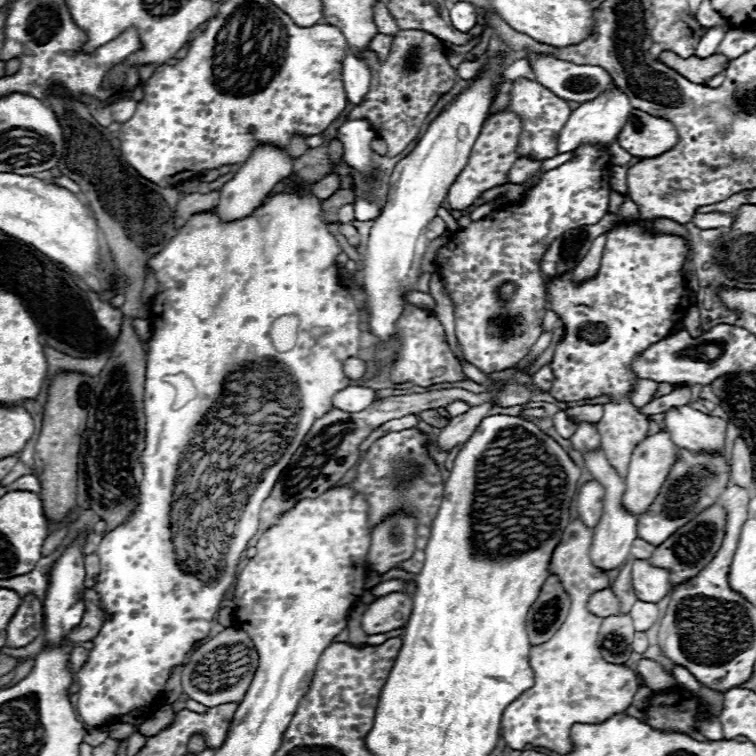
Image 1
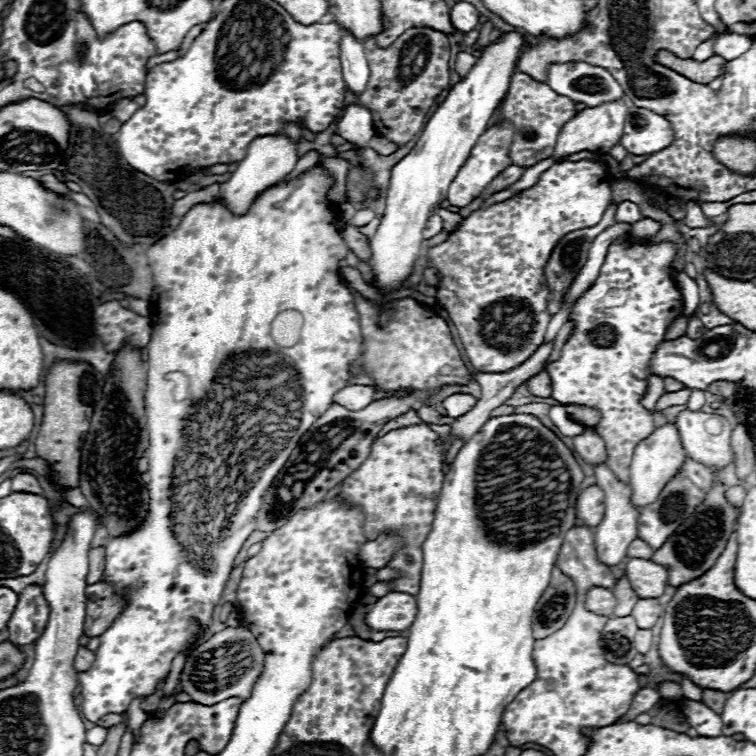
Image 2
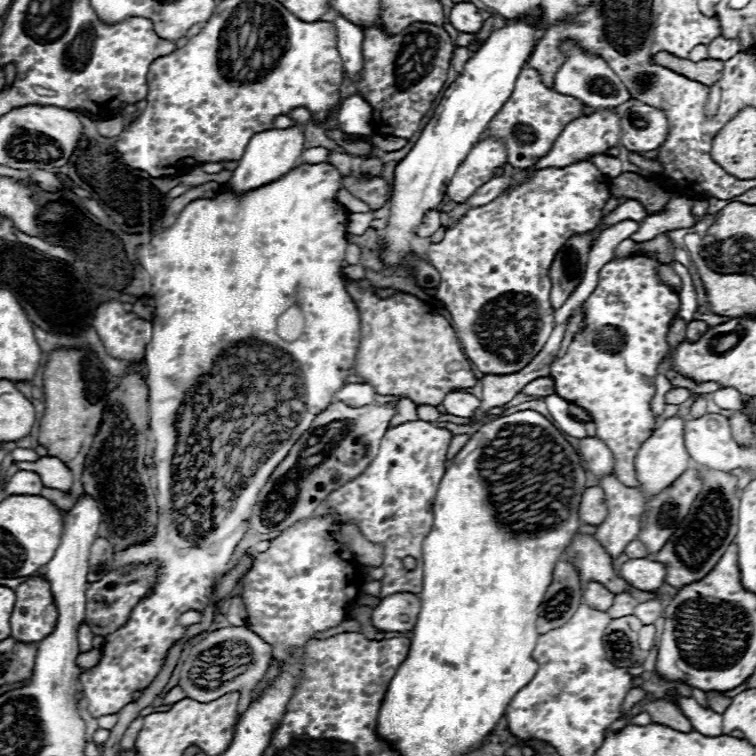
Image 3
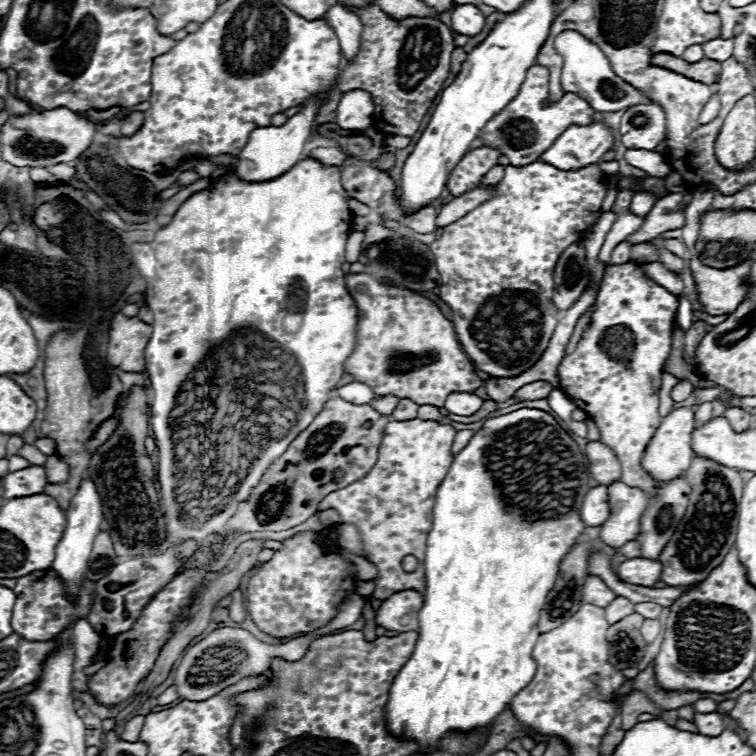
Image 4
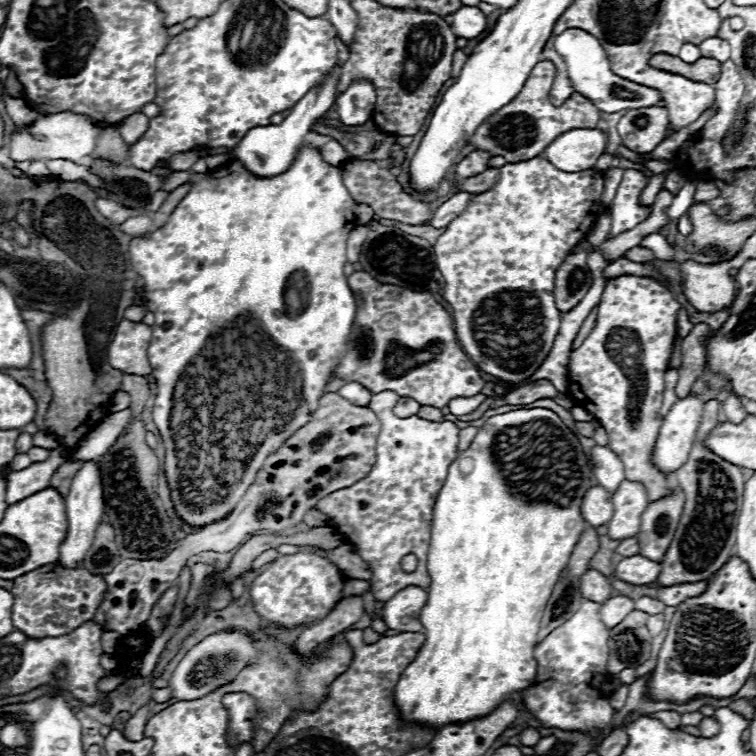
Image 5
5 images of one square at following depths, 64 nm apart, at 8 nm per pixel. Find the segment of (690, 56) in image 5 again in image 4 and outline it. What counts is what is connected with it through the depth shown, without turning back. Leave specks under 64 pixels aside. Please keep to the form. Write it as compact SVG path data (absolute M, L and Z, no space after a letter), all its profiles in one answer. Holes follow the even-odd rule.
M694 44L694 46L688 46L688 48L684 50L684 54L682 54L680 58L684 58L686 62L698 62L698 60L702 60L702 58L704 58L704 52L702 52L702 46L700 46L700 44Z

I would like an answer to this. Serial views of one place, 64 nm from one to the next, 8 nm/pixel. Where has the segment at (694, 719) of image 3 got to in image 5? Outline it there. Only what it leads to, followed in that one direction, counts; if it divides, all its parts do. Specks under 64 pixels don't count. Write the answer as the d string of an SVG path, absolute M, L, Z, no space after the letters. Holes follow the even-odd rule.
M704 718L702 724L700 724L700 732L702 732L704 738L710 738L710 736L718 734L718 730L720 730L720 724L714 718Z

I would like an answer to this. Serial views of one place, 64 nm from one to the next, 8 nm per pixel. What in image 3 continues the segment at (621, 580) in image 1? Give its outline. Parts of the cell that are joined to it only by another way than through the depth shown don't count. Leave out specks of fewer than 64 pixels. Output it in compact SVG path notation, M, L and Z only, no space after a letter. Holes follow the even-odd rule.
M618 594L614 598L614 604L608 608L608 616L612 620L616 618L622 618L622 616L630 616L634 614L634 608L636 608L638 602L632 602L632 596L630 594Z

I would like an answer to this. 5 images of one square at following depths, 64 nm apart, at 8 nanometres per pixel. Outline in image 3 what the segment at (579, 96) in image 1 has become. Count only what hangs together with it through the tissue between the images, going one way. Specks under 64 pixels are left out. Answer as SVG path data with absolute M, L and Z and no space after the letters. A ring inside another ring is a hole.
M576 44L570 50L570 58L556 72L556 80L554 82L556 82L556 92L566 94L566 96L574 96L574 98L582 100L590 108L600 108L600 110L602 108L616 108L616 106L624 104L624 102L632 100L628 88L620 82L620 78L614 74L614 70L600 56L586 54Z

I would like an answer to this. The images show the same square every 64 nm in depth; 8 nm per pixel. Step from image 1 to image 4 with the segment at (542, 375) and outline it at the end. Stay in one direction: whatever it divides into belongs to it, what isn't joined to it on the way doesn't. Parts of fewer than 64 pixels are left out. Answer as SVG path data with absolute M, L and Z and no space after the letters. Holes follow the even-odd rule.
M538 380L538 382L532 382L528 386L522 386L520 390L516 390L516 398L526 402L526 400L540 400L540 398L548 398L548 394L552 392L552 384L550 382L544 382L544 380Z

